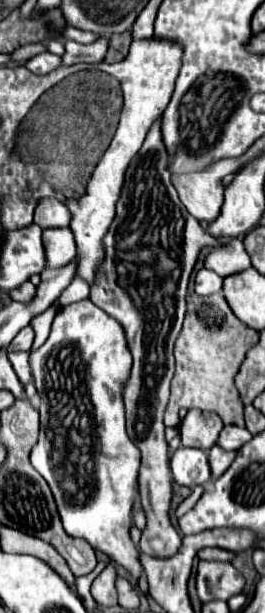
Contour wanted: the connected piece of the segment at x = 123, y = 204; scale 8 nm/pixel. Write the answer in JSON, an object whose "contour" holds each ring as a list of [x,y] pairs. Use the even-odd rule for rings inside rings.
{"contour":[[[159,121],[151,127],[143,147],[135,155],[129,171],[125,173],[125,187],[117,203],[117,215],[109,235],[105,235],[105,267],[101,267],[101,283],[91,287],[89,299],[117,319],[129,337],[129,349],[133,353],[133,369],[129,383],[125,383],[125,415],[127,415],[127,435],[141,451],[141,469],[139,469],[139,497],[147,515],[147,527],[141,535],[139,549],[153,557],[169,557],[181,545],[181,537],[171,525],[167,511],[171,505],[171,471],[169,471],[169,447],[165,441],[163,413],[169,401],[169,385],[175,373],[175,341],[181,335],[183,319],[187,313],[187,287],[191,273],[195,269],[201,247],[218,243],[211,235],[205,235],[205,229],[199,225],[185,205],[181,203],[177,189],[173,187],[171,173],[167,171],[167,151],[161,143]]]}

